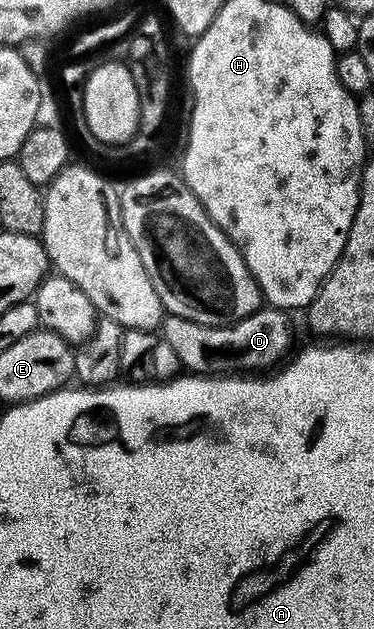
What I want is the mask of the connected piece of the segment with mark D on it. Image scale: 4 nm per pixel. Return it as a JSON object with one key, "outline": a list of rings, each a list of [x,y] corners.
{"outline":[[[267,305],[250,313],[250,317],[242,321],[221,327],[202,325],[198,321],[186,321],[186,317],[165,314],[158,331],[166,344],[174,349],[181,368],[192,373],[228,373],[231,372],[228,371],[231,367],[272,369],[289,354],[288,346],[292,343],[292,323],[288,319],[291,318],[285,312]]]}

